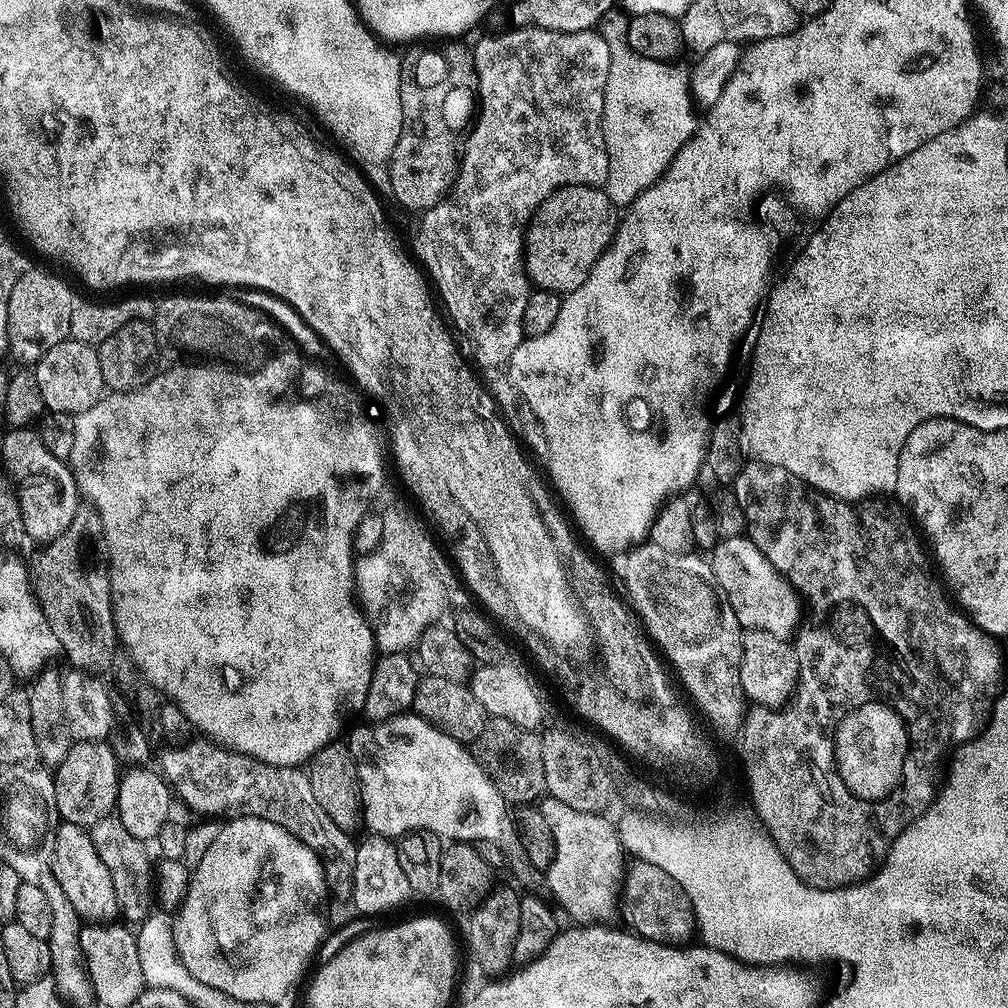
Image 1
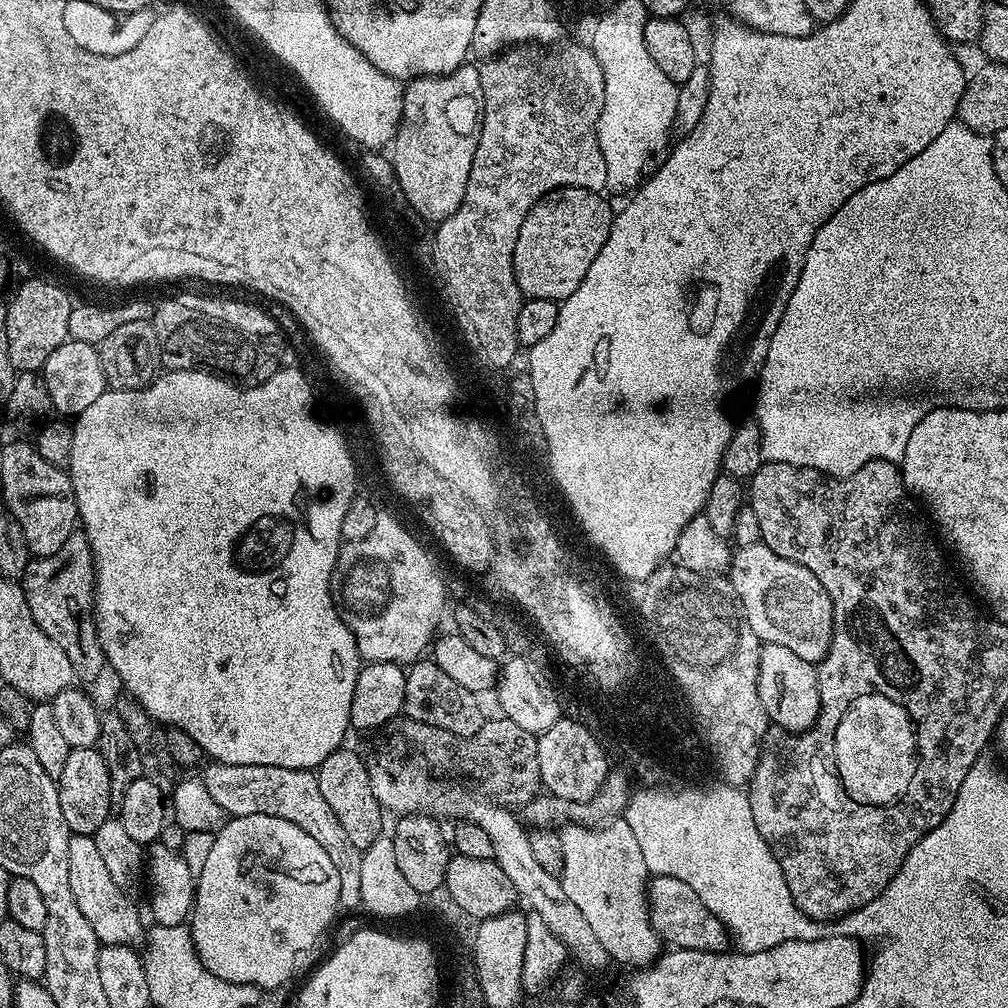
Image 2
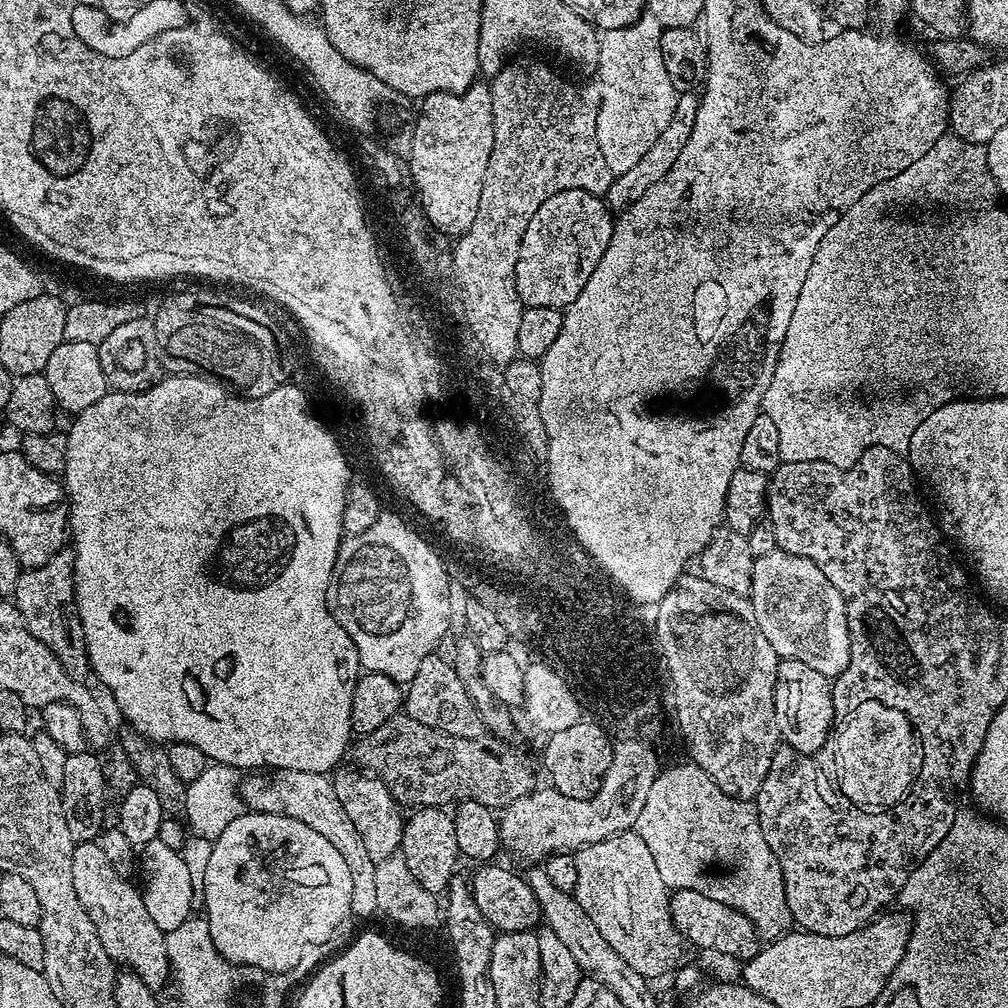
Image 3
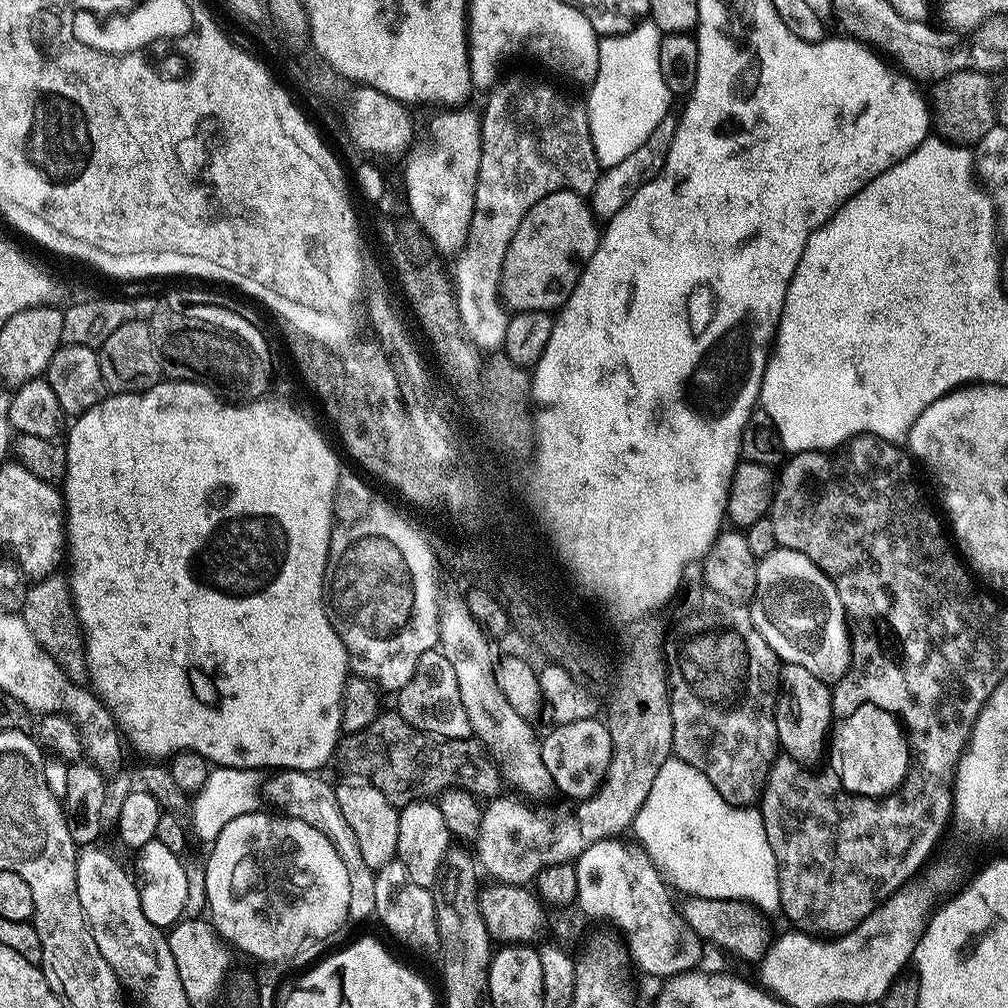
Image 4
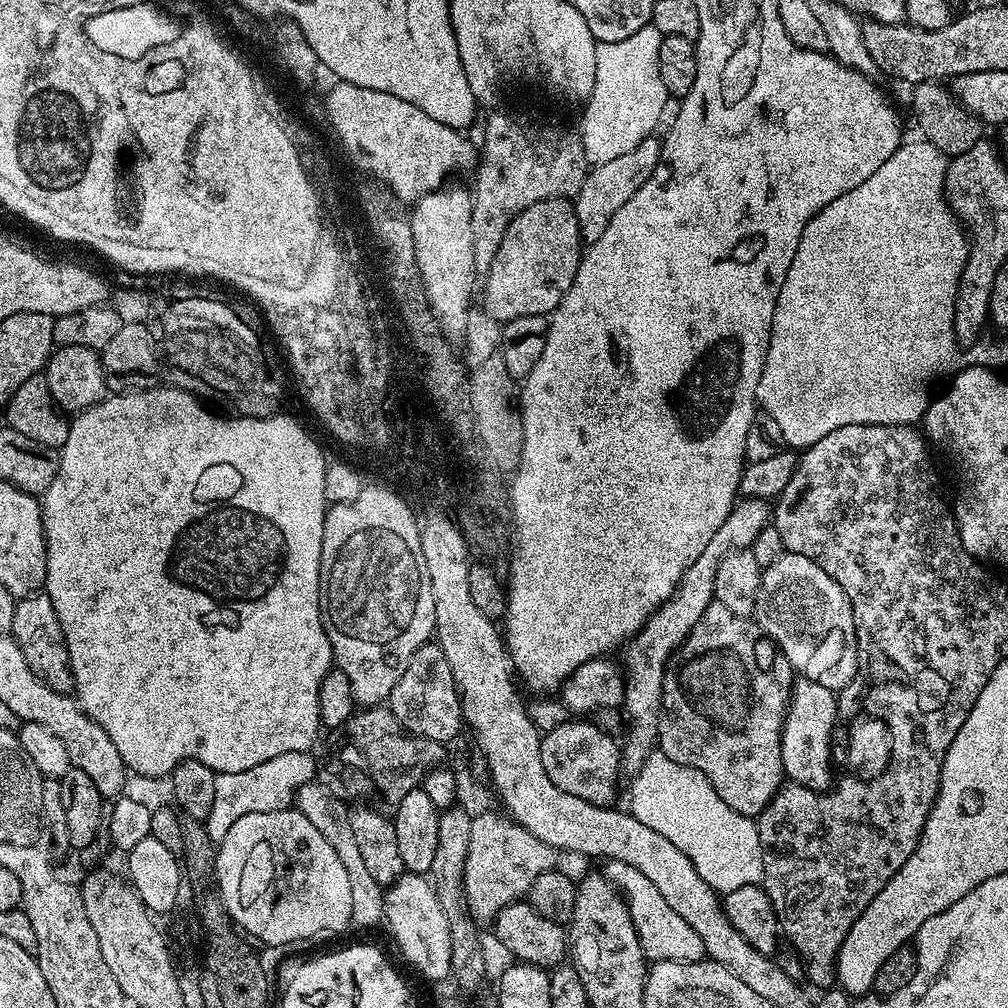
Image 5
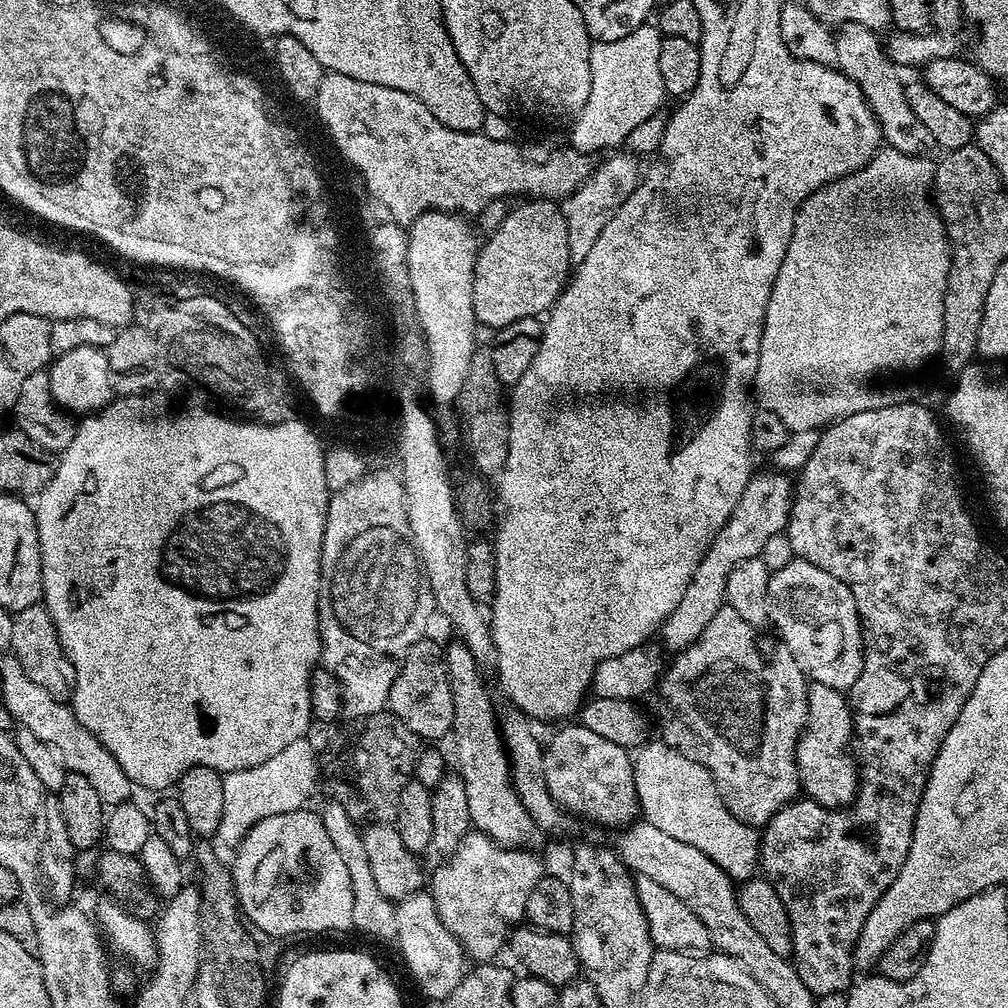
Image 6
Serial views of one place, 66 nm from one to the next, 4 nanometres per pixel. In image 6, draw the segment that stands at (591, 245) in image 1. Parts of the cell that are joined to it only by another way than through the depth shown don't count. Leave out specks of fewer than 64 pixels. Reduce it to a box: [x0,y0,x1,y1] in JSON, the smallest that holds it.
[472,198,573,330]

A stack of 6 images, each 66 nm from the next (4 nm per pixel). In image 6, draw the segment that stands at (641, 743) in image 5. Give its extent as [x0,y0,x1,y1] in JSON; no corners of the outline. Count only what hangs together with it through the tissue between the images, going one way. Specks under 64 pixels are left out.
[658,471,794,654]

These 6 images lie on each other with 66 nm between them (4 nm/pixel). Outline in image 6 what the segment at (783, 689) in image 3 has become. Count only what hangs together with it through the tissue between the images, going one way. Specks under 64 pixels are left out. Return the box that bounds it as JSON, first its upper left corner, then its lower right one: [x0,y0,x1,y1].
[796,684,860,808]

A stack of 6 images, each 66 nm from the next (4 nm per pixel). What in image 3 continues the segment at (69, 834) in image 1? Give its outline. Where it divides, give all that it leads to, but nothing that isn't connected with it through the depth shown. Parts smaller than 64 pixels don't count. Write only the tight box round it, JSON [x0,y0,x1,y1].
[74,842,170,990]

